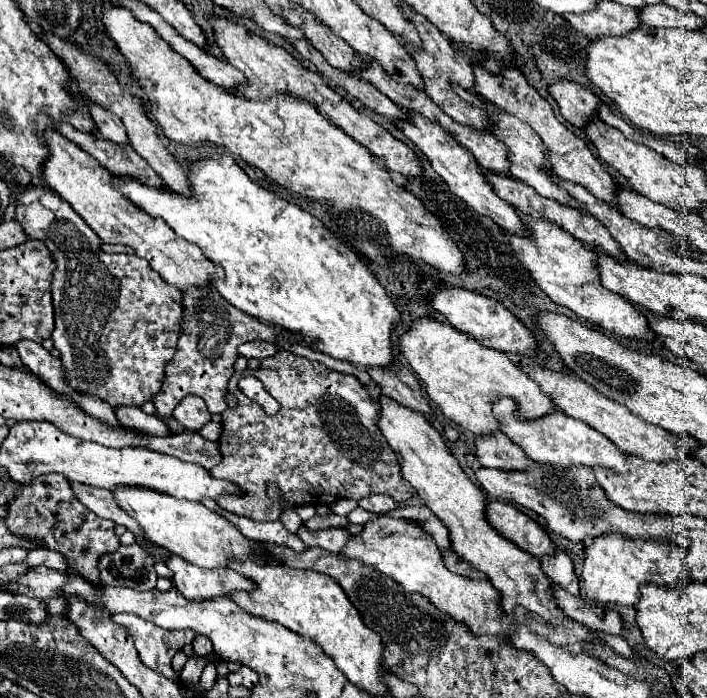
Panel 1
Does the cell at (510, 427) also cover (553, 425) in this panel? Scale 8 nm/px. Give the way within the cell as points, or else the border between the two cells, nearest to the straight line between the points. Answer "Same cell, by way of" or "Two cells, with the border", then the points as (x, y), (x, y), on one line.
Same cell, by way of (532, 431)

